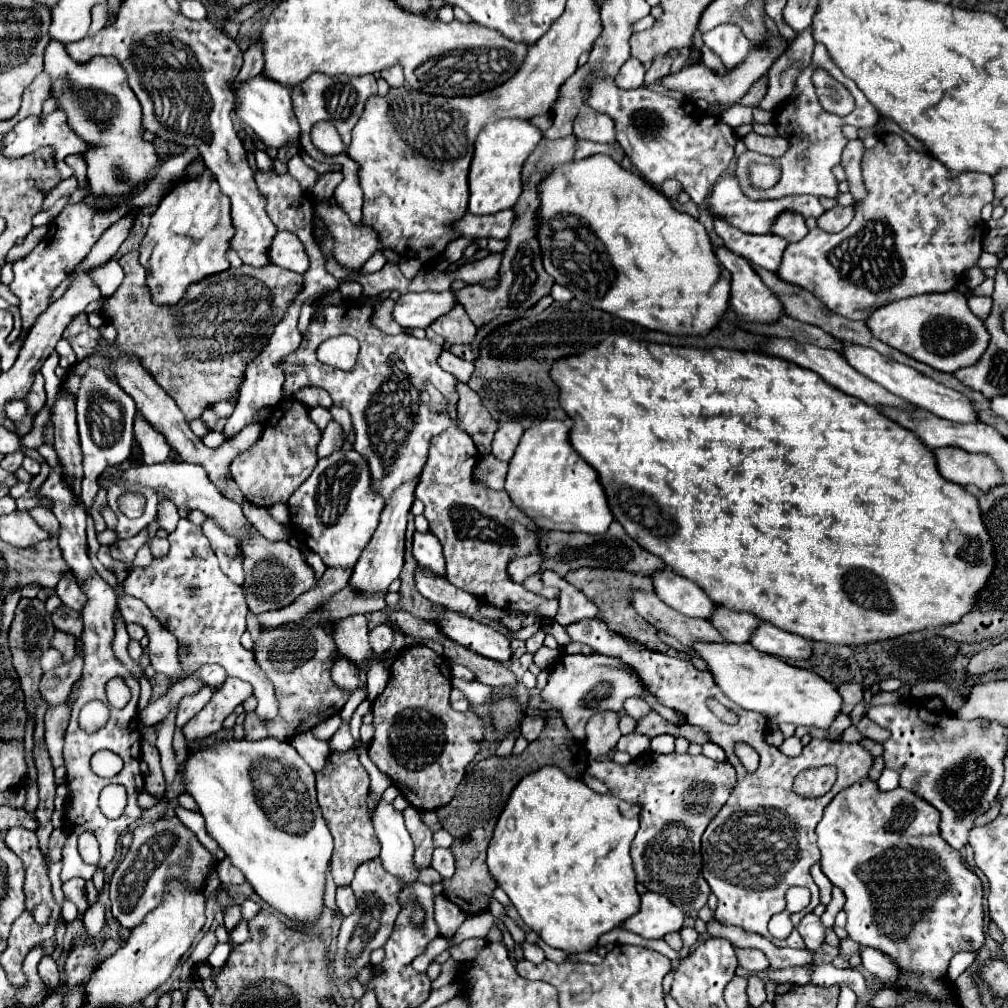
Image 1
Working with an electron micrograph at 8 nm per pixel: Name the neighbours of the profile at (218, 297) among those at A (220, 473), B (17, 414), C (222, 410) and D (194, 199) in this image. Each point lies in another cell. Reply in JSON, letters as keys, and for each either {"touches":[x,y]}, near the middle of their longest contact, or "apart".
{"A":{"touches":[152,378]},"B":"apart","C":{"touches":[231,394]},"D":{"touches":[185,290]}}

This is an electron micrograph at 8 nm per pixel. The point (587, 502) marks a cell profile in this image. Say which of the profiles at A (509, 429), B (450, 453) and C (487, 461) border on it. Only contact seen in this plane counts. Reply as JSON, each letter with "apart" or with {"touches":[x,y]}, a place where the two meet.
{"A":{"touches":[517,446]},"B":{"touches":[521,510]},"C":{"touches":[505,476]}}

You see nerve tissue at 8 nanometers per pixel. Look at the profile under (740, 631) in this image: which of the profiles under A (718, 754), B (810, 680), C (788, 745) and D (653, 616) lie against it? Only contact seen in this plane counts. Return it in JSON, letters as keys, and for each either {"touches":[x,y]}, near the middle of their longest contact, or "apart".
{"A":"apart","B":{"touches":[737,642]},"C":"apart","D":{"touches":[717,630]}}

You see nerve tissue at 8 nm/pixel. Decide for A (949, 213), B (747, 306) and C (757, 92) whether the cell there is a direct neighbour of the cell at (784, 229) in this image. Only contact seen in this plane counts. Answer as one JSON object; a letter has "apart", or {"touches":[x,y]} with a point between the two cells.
{"A":{"touches":[799,239]},"B":"apart","C":"apart"}

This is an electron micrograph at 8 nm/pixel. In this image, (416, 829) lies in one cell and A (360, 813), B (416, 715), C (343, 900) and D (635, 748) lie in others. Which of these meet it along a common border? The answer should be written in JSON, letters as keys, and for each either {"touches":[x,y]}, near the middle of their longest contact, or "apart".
{"A":"apart","B":{"touches":[415,807]},"C":"apart","D":"apart"}

